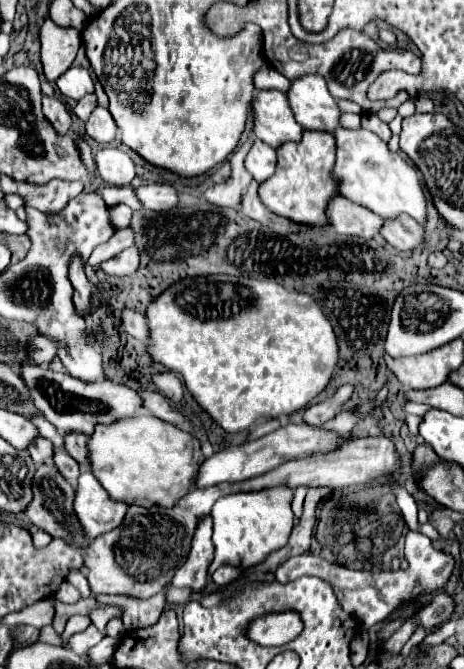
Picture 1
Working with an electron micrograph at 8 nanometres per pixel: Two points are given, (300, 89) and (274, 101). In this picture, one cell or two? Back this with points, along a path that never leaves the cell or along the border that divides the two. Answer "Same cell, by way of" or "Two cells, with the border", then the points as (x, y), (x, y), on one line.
Two cells, with the border (285, 93), (286, 99), (289, 101), (290, 111), (293, 111), (294, 119), (304, 129)

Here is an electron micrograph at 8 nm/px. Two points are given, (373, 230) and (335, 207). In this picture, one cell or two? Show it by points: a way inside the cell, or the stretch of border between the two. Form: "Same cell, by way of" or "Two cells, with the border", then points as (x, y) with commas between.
Same cell, by way of (355, 211)

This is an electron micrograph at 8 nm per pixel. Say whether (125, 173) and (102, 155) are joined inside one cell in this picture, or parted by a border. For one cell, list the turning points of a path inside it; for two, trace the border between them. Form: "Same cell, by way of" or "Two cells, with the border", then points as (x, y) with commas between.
Same cell, by way of (115, 160)

